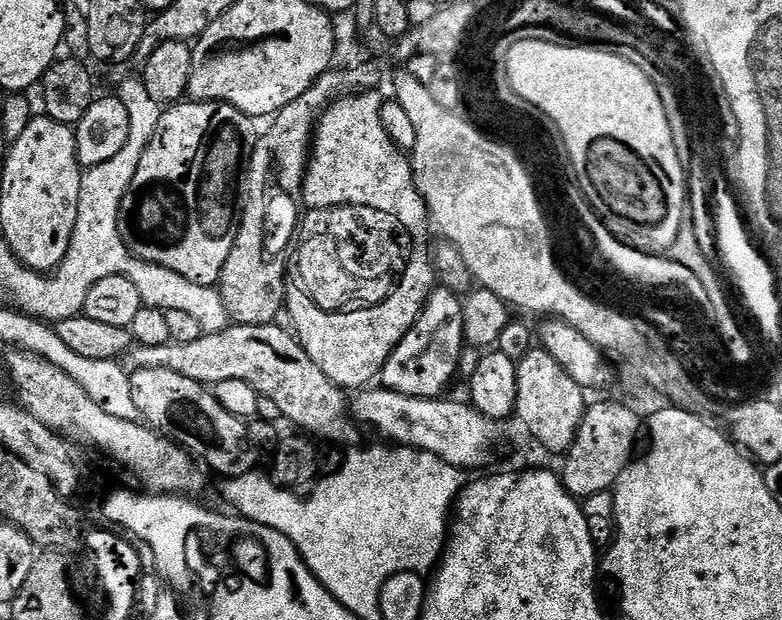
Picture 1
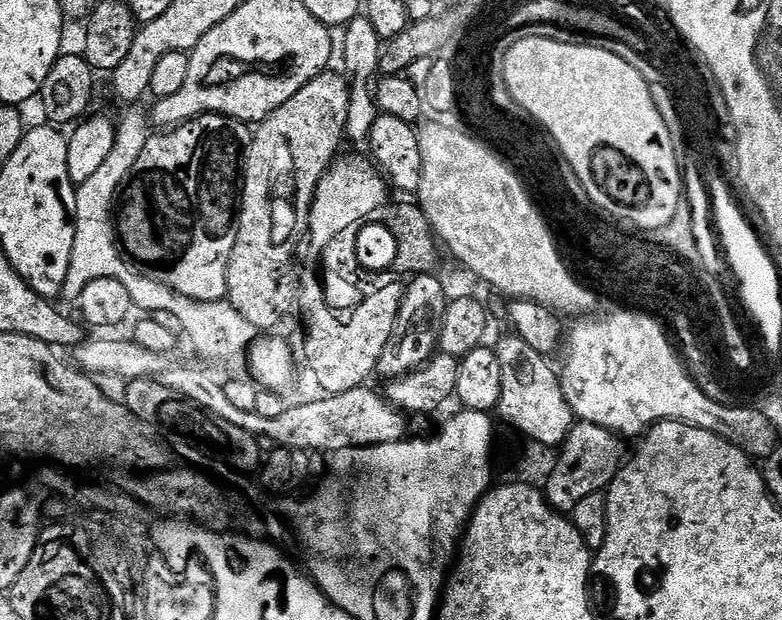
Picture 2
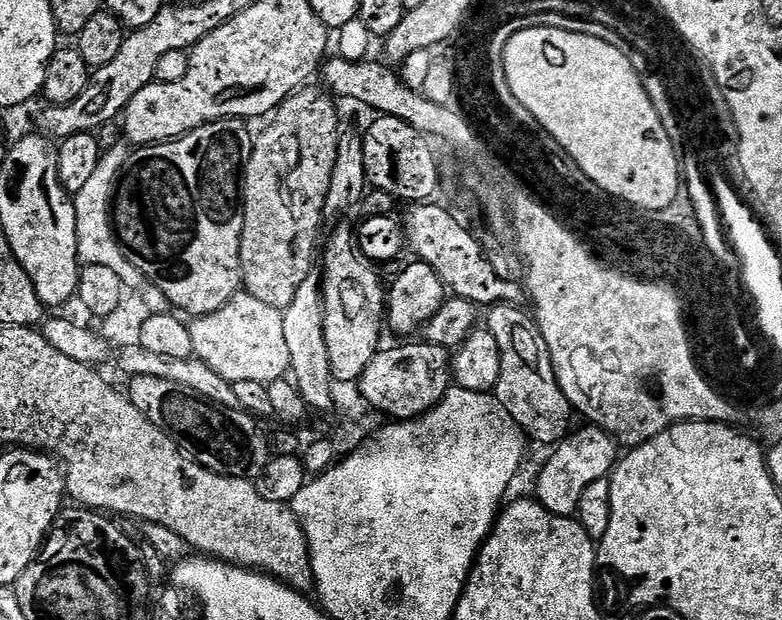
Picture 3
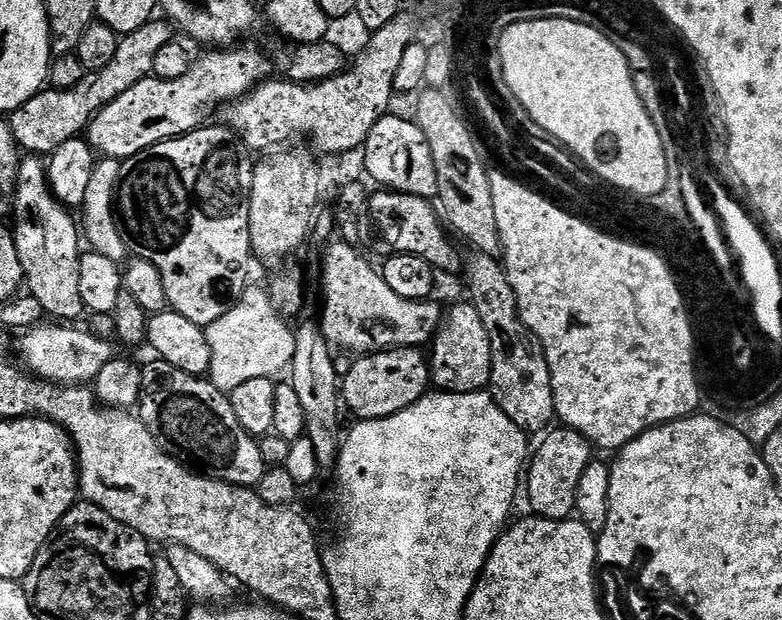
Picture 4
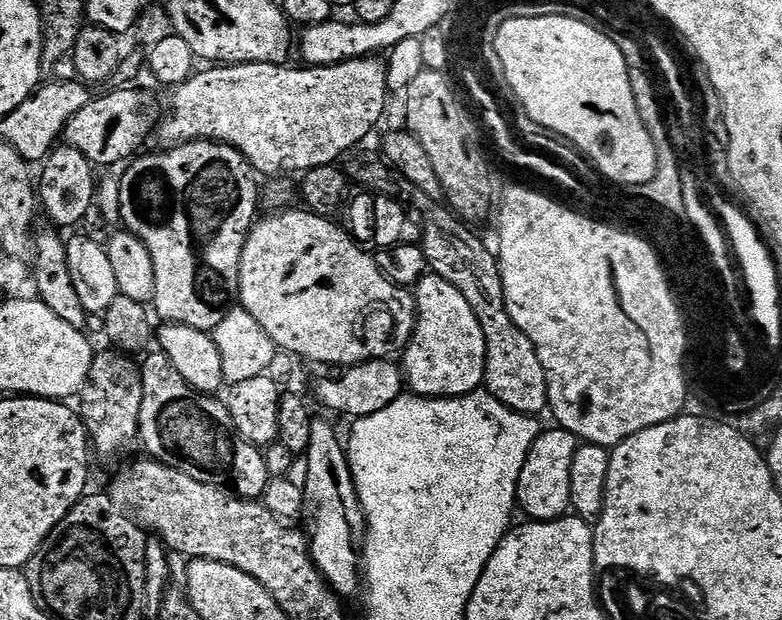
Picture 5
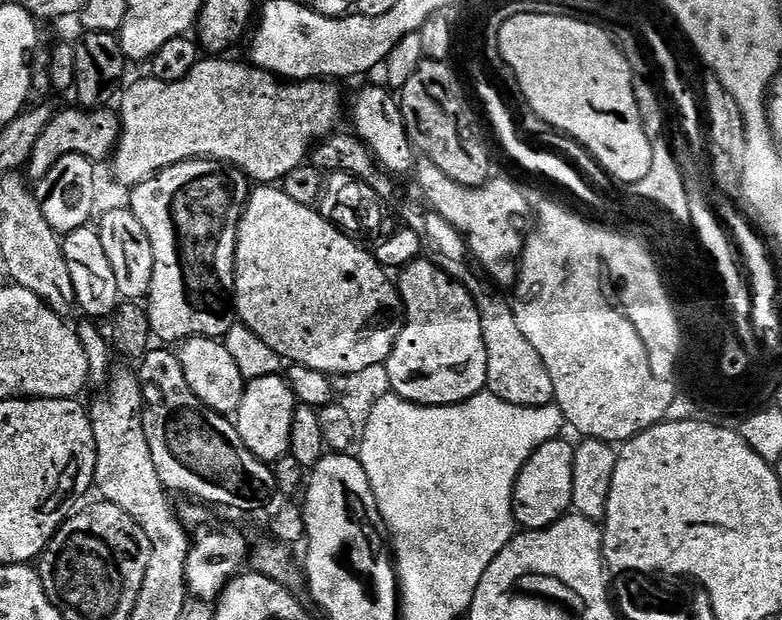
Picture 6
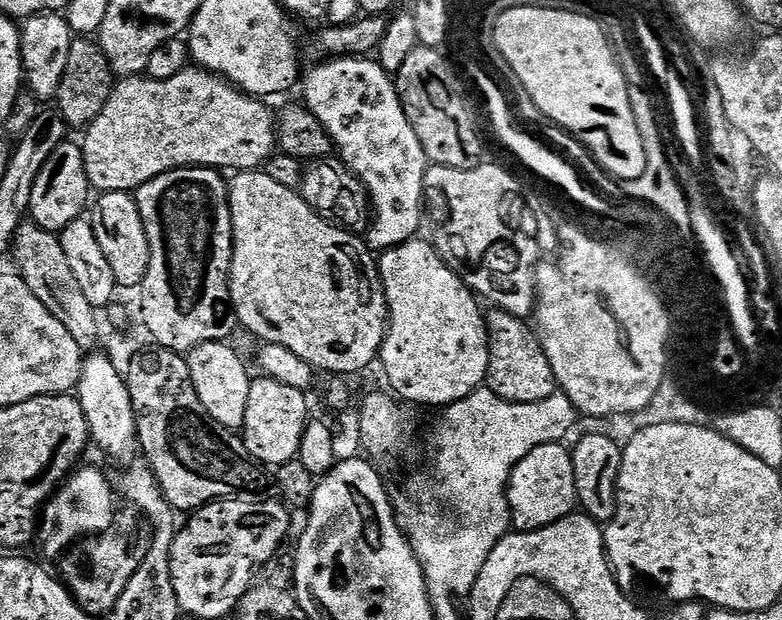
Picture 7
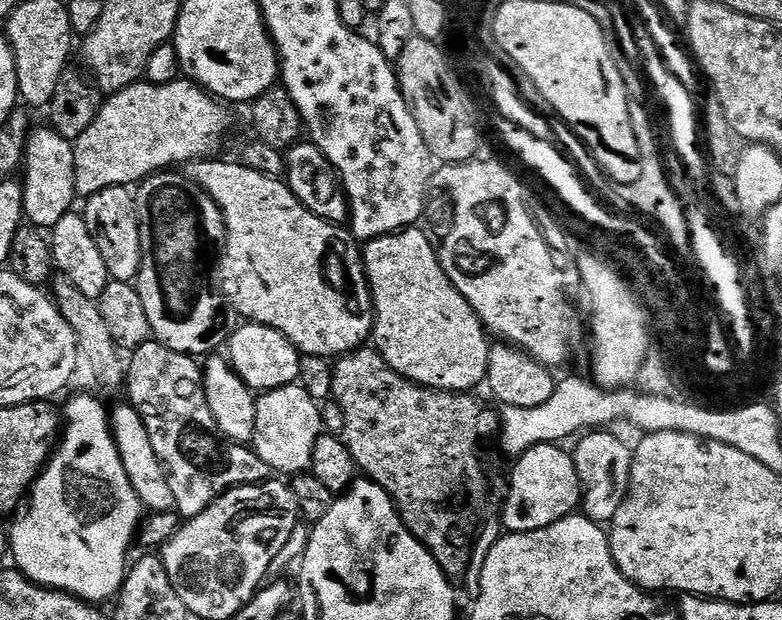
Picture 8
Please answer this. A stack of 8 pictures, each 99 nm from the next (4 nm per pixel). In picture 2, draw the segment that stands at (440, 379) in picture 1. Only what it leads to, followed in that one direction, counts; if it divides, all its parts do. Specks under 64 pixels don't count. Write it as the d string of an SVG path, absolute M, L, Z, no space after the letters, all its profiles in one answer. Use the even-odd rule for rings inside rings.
M436 274L413 275L404 289L404 301L400 307L401 317L412 316L412 325L401 331L389 344L388 350L382 354L379 371L385 372L385 377L402 376L419 368L426 361L432 359L438 351L440 343L440 330L444 316L448 312L449 293L444 293L444 284Z

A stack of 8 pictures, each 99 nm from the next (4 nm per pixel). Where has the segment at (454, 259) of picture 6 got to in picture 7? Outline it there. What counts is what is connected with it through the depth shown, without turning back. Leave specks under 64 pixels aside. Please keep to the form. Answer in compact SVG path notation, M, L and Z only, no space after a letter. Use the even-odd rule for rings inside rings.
M492 308L484 317L488 331L488 374L486 386L498 398L515 404L542 402L558 391L554 370L550 370L550 358L540 344L540 337L528 325L527 319Z

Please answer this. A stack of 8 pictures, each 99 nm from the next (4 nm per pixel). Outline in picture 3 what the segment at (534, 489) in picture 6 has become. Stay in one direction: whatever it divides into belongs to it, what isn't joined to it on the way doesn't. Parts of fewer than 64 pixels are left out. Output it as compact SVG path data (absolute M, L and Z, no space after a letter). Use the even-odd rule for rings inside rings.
M583 427L577 432L576 429L569 431L568 435L551 449L552 457L545 462L544 469L536 480L535 499L555 516L575 517L578 502L582 502L582 493L594 482L609 479L612 469L618 463L618 444L613 436L603 428Z

